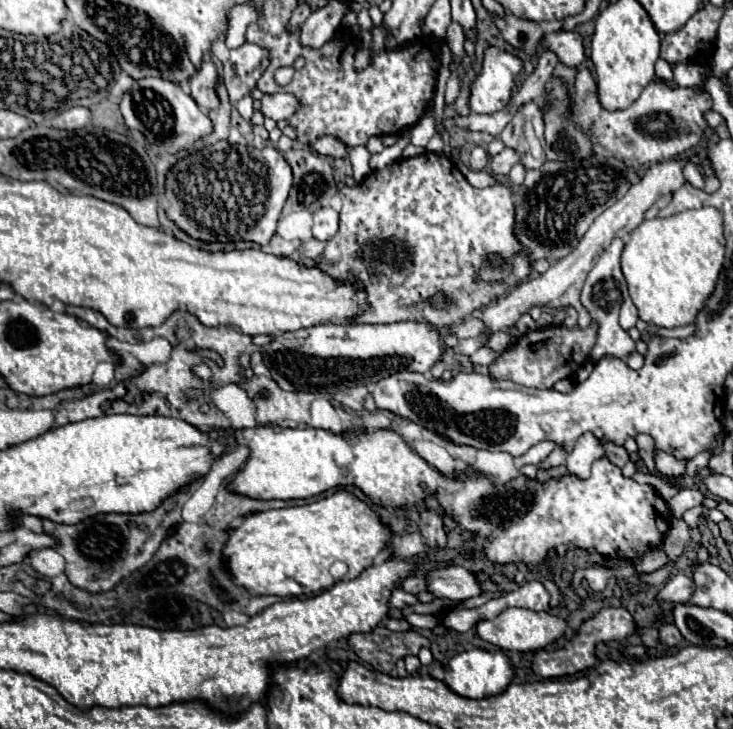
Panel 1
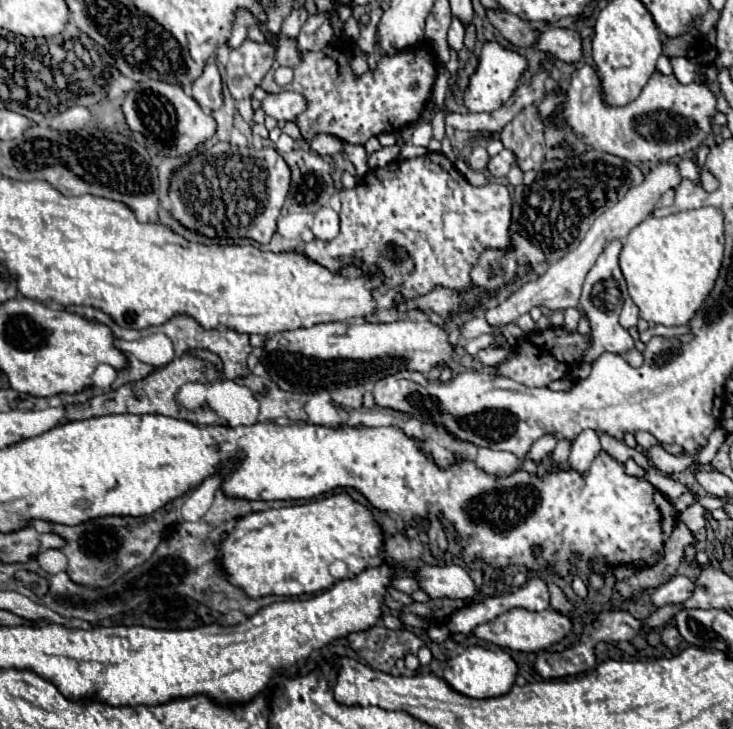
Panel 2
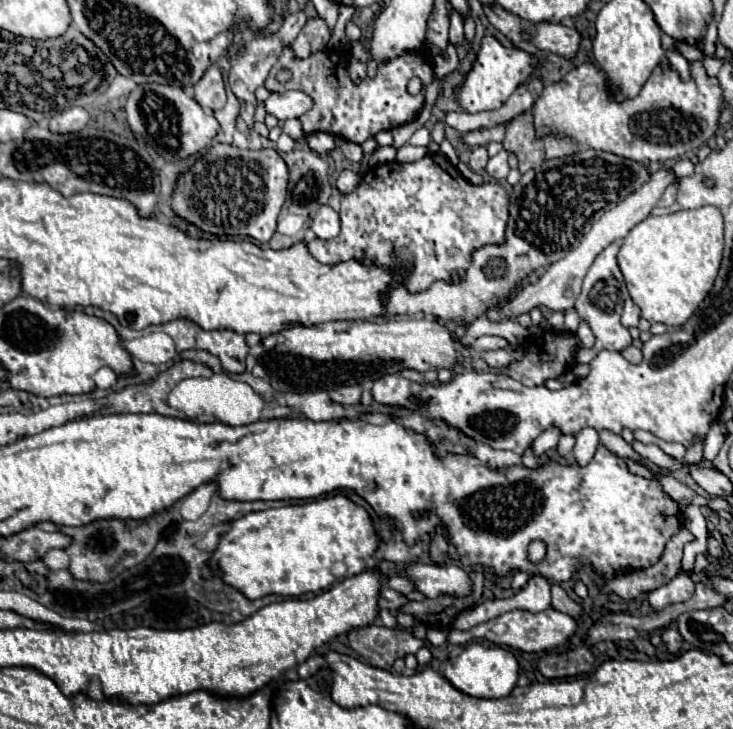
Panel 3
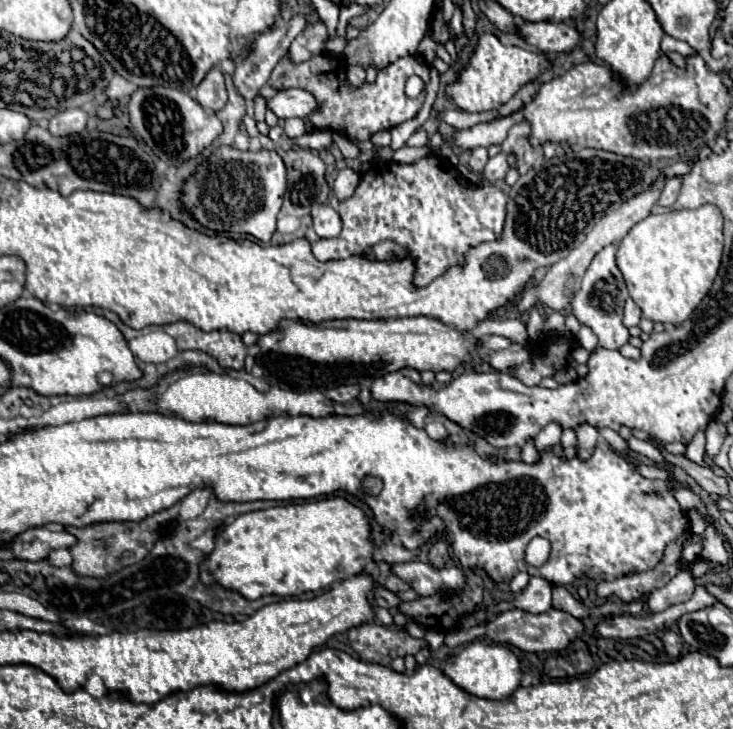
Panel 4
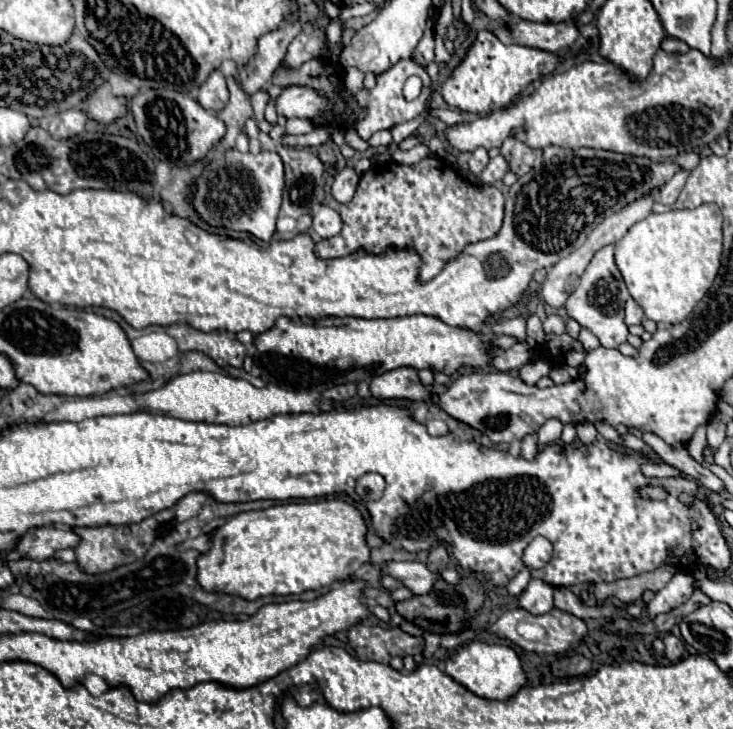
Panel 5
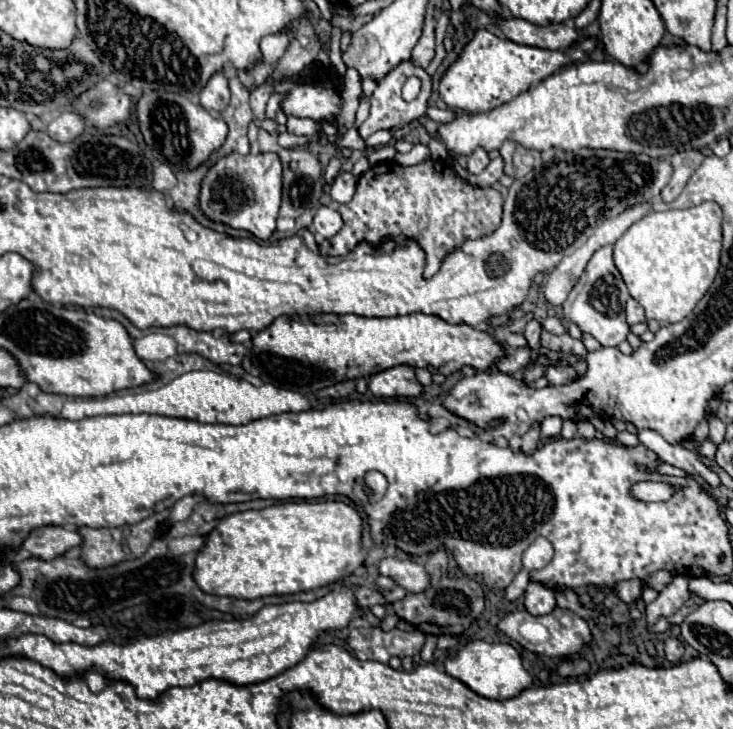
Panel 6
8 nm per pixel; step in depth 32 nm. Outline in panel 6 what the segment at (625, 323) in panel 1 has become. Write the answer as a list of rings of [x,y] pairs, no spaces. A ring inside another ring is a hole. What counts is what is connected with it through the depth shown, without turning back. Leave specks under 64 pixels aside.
[[[630,298],[626,302],[626,322],[638,324],[638,322],[644,322],[644,320],[646,320],[646,316],[644,316],[642,306],[638,306],[638,302],[634,302],[634,298]]]

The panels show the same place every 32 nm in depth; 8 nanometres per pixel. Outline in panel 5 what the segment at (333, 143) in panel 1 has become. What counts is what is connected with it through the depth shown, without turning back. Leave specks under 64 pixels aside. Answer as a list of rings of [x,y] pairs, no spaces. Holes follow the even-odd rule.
[[[318,126],[314,132],[304,134],[304,136],[284,136],[282,142],[288,144],[288,146],[310,146],[310,148],[318,148],[318,146],[330,142],[330,132],[324,126]]]

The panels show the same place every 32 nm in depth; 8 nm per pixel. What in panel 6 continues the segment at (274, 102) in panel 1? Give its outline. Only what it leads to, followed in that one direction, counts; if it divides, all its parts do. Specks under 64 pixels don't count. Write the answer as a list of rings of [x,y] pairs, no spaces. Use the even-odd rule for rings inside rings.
[[[302,84],[288,92],[284,92],[284,98],[280,102],[280,110],[286,116],[296,118],[312,118],[312,120],[330,120],[340,114],[340,90],[334,84],[324,86],[312,86]]]

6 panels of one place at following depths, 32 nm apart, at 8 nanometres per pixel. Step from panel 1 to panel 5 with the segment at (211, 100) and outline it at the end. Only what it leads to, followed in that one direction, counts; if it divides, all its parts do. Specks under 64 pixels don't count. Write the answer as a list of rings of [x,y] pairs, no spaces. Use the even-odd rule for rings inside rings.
[[[214,70],[208,80],[198,88],[198,102],[206,108],[206,110],[222,110],[228,102],[228,88],[226,88],[226,80],[222,76],[220,70]]]

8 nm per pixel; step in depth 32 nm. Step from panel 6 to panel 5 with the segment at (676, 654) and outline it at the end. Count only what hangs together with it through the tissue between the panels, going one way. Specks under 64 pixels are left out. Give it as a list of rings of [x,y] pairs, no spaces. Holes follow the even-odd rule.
[[[668,632],[664,638],[662,638],[664,646],[666,646],[666,658],[672,660],[672,662],[678,662],[682,658],[682,652],[684,652],[684,644],[678,636],[674,636],[672,632]]]

